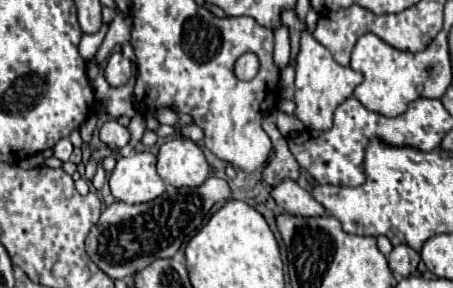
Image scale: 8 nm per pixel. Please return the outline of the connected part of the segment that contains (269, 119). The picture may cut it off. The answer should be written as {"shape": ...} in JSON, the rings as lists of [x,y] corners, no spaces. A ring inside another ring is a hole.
{"shape":[[[271,111],[263,117],[263,129],[271,137],[273,147],[275,147],[275,159],[263,169],[263,179],[271,187],[279,185],[285,179],[297,181],[297,177],[301,175],[301,167],[295,161],[295,157],[291,155],[291,151],[287,147],[287,139],[279,133],[279,129],[275,125],[275,119],[277,119],[277,111]]]}

